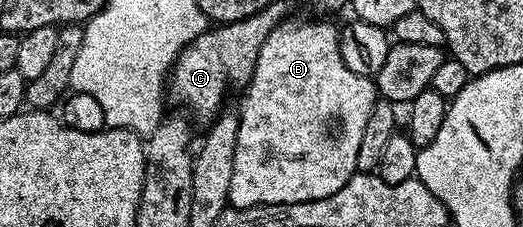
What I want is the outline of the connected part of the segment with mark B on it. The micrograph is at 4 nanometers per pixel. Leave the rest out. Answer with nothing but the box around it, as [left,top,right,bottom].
[229,20,379,208]

